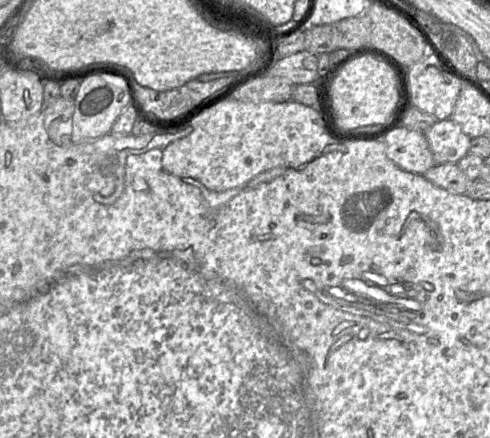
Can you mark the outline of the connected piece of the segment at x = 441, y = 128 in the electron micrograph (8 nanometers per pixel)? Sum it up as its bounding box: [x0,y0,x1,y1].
[424,118,471,165]

